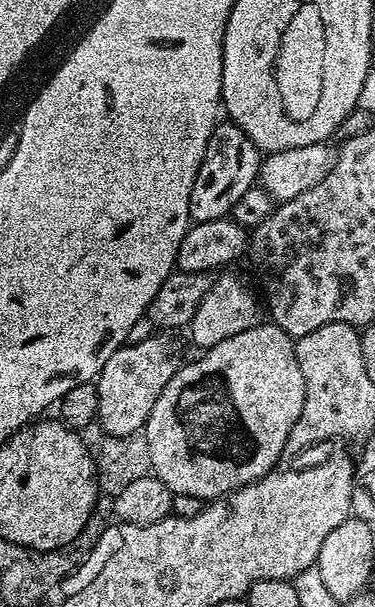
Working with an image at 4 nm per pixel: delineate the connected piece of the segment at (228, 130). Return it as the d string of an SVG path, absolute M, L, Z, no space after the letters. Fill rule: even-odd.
M218 121L211 132L211 140L207 140L203 164L199 164L199 172L195 172L195 184L191 184L190 219L206 222L232 215L235 200L239 200L239 196L258 181L262 161L262 151L258 150L247 132L240 130L234 122Z

